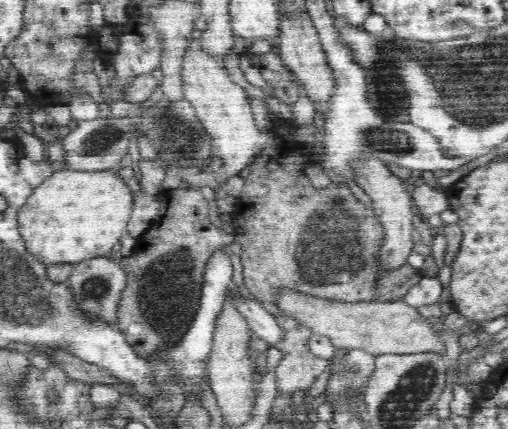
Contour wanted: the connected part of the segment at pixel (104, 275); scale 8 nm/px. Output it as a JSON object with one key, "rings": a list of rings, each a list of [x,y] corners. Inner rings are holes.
{"rings":[[[99,256],[73,265],[72,274],[66,283],[70,287],[70,294],[74,295],[74,303],[78,303],[78,310],[82,311],[88,320],[98,319],[98,322],[110,323],[110,326],[116,329],[117,306],[128,283],[125,269],[110,256]]]}

